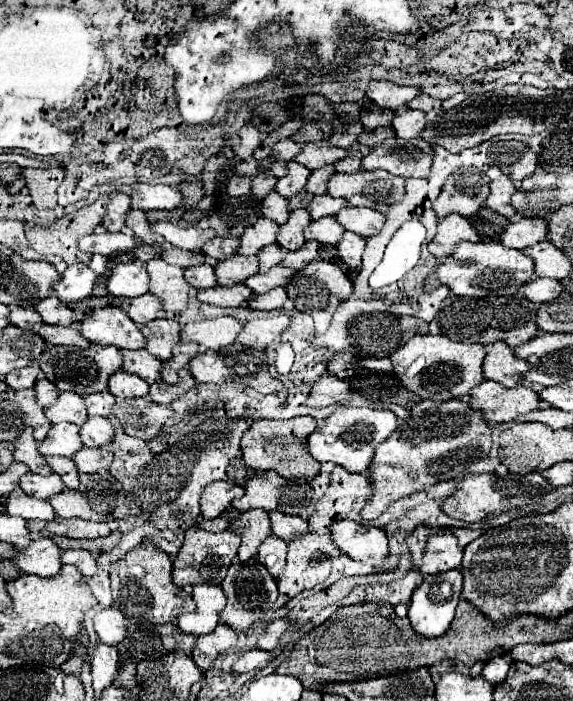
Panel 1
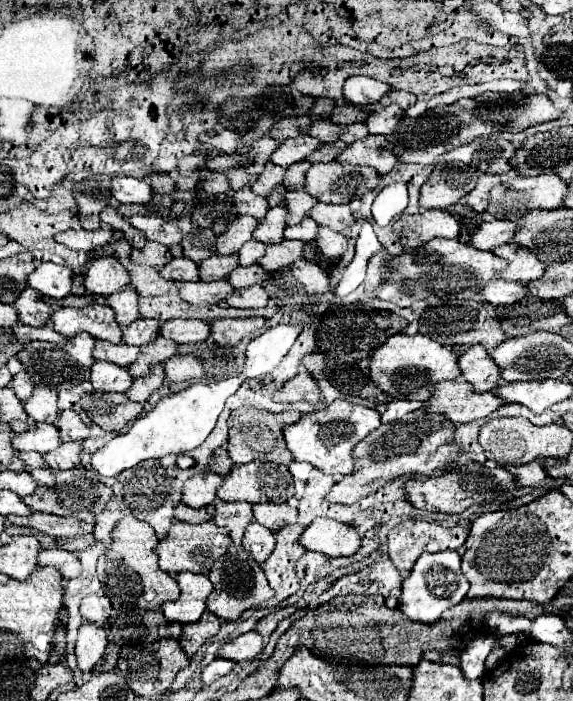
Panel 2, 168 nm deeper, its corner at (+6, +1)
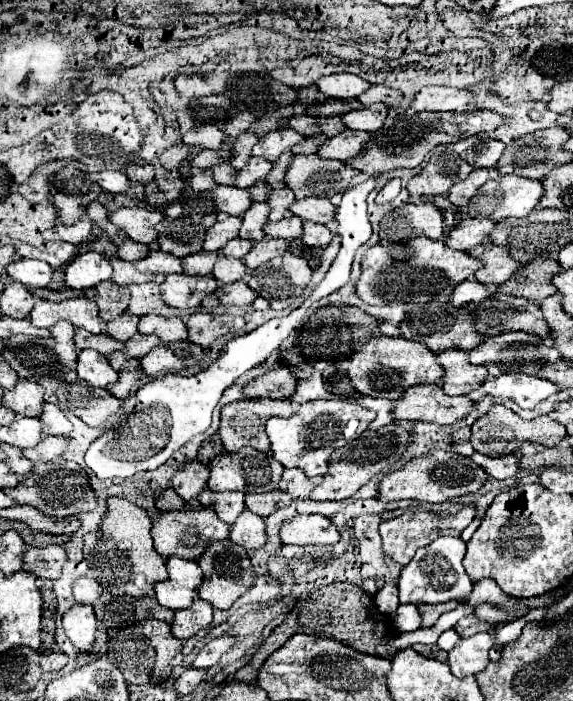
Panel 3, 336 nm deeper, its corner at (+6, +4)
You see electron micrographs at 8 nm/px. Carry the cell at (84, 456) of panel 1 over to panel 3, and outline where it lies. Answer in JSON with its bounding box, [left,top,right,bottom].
[24,437,68,463]

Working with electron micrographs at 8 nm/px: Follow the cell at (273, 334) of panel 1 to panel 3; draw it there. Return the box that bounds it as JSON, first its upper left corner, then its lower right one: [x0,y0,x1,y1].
[186,313,246,347]

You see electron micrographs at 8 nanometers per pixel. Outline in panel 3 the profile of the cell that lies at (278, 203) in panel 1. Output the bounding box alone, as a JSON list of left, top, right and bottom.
[212,185,252,215]

